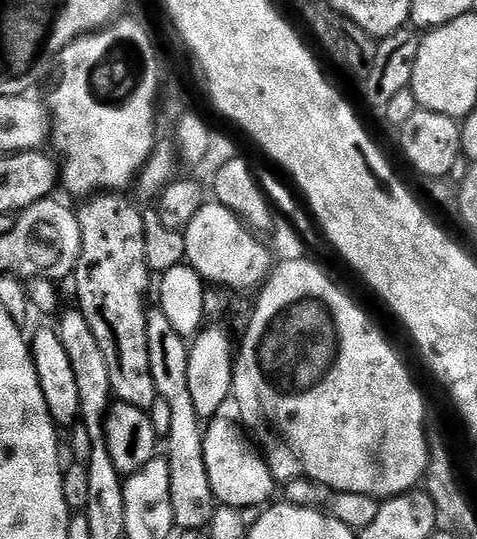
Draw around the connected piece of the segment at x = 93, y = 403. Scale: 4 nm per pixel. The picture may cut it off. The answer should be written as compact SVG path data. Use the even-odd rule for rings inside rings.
M77 308L65 312L66 310L60 315L60 318L62 318L59 324L57 323L56 332L61 338L61 344L65 348L66 354L69 355L73 374L76 375L77 392L81 399L80 419L91 437L92 452L87 463L89 502L86 509L90 515L98 518L107 507L118 511L123 506L123 480L113 466L107 443L104 440L103 422L107 417L107 410L113 398L111 383L109 382L109 368L106 365L105 354L100 350L97 338L92 334L92 328L82 312Z

